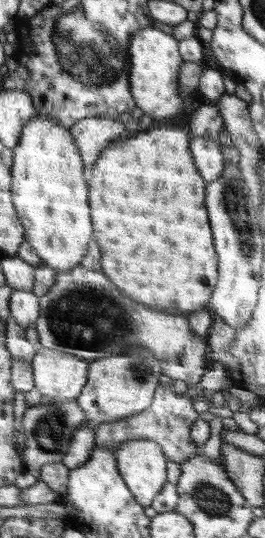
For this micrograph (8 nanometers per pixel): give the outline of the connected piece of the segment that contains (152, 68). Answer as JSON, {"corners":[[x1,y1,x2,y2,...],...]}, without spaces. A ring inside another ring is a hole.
{"corners":[[153,26,147,27,131,35,128,50,129,74,132,75,132,92,137,108,150,115,155,122,163,123,185,112,185,100,181,98,180,84,177,84,177,74,180,74,184,63,173,35]]}

